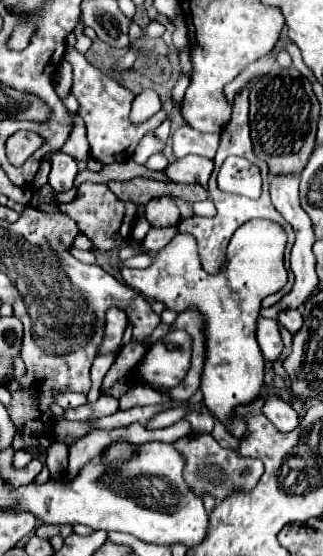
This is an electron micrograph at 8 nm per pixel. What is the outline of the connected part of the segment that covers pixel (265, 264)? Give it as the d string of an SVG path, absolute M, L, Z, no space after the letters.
M251 220L233 234L223 274L211 276L201 268L195 240L189 234L175 234L175 238L161 252L149 252L149 256L155 258L149 268L121 270L127 286L135 286L135 290L147 294L147 298L163 302L167 308L177 312L197 308L205 314L207 360L201 378L203 404L211 416L235 438L243 438L247 430L243 418L237 420L235 408L255 402L263 388L265 360L255 338L255 324L259 318L261 300L279 292L287 284L287 270L283 266L285 244L287 234L277 222Z

